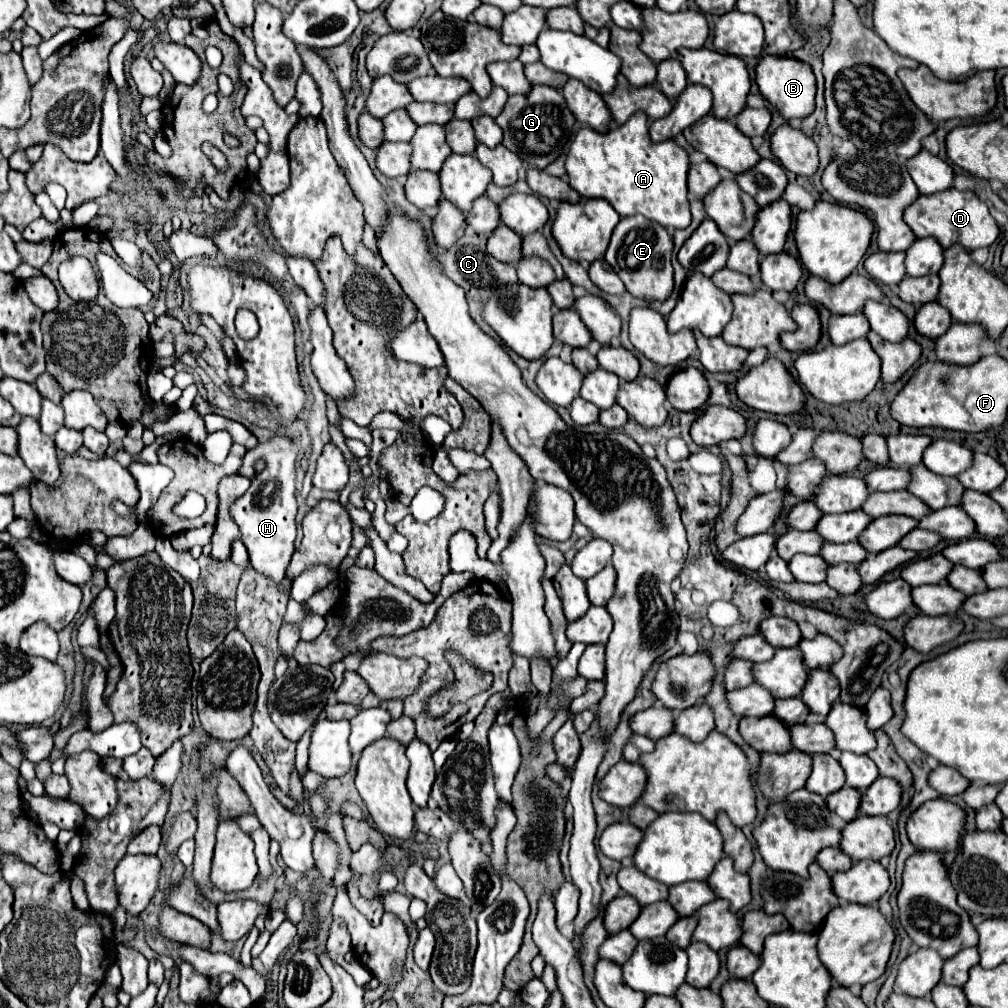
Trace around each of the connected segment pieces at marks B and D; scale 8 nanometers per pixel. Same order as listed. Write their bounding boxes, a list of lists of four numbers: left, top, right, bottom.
[[756,56,816,120],[904,188,1000,252]]

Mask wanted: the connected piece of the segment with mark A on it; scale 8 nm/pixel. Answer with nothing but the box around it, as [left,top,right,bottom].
[566,112,690,230]

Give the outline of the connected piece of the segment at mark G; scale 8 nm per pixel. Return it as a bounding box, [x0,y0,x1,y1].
[494,84,576,168]

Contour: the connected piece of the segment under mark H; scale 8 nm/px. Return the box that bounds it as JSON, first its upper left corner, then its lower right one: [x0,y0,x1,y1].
[230,436,300,582]

